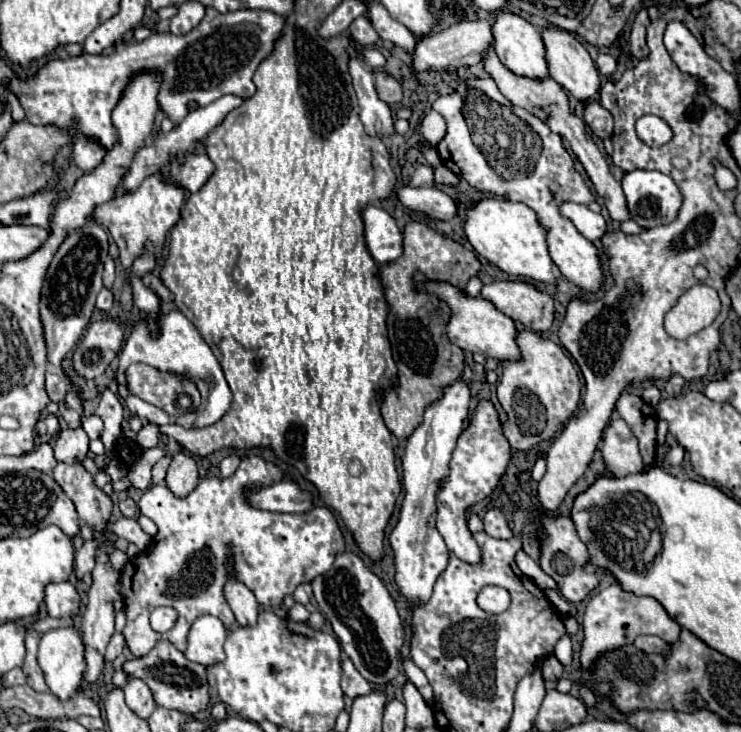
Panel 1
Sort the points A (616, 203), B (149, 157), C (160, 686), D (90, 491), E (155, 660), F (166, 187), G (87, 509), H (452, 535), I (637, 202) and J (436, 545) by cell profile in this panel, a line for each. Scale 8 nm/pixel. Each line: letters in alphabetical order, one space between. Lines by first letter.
A
B
C E
D G
F
H
I
J

